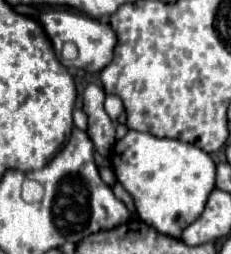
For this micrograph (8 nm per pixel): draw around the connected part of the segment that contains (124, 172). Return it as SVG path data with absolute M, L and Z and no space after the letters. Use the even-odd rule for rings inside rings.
M129 130L127 136L115 144L111 166L119 184L123 184L135 200L139 218L173 238L181 238L181 232L199 218L215 188L215 162L207 152L181 140L157 138L149 132Z

